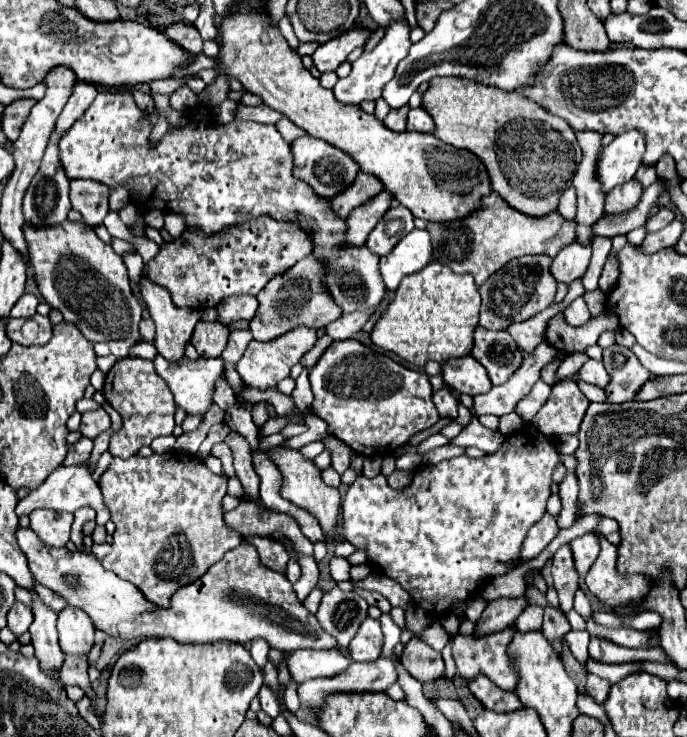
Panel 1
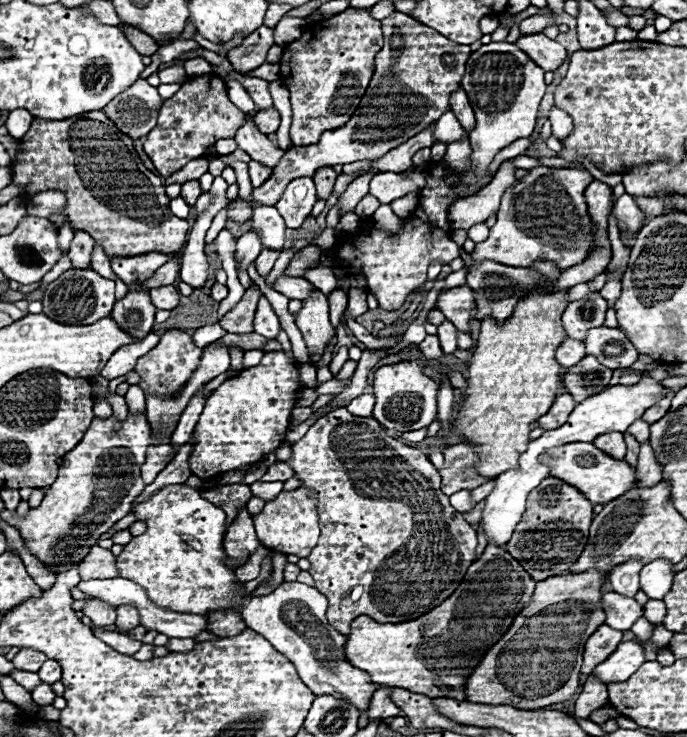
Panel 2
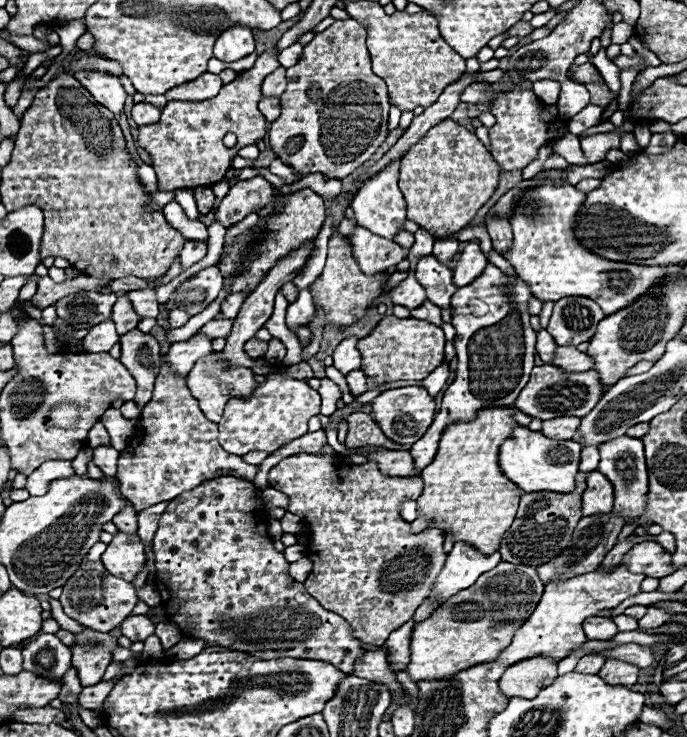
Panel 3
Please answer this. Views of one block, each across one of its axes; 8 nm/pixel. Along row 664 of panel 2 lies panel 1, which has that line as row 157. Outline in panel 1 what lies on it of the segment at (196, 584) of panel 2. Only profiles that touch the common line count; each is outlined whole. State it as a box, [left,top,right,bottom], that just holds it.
[292,136,360,198]

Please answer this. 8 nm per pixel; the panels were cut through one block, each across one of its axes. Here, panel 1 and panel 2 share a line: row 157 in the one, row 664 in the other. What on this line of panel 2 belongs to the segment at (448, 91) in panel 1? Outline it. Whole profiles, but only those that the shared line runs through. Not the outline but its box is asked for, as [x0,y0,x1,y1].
[464,570,608,710]

